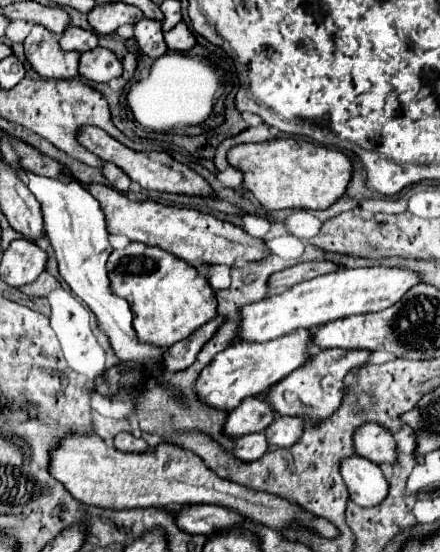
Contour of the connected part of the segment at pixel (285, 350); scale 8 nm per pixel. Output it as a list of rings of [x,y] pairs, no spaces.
[[[298,329],[288,337],[278,337],[276,341],[266,341],[266,343],[248,345],[248,341],[240,341],[240,345],[232,345],[224,349],[214,357],[214,361],[208,367],[204,367],[202,375],[196,381],[196,391],[204,403],[216,409],[232,411],[246,397],[268,391],[272,385],[288,377],[294,369],[302,367],[312,355],[314,355],[314,345],[312,345],[310,329]]]

